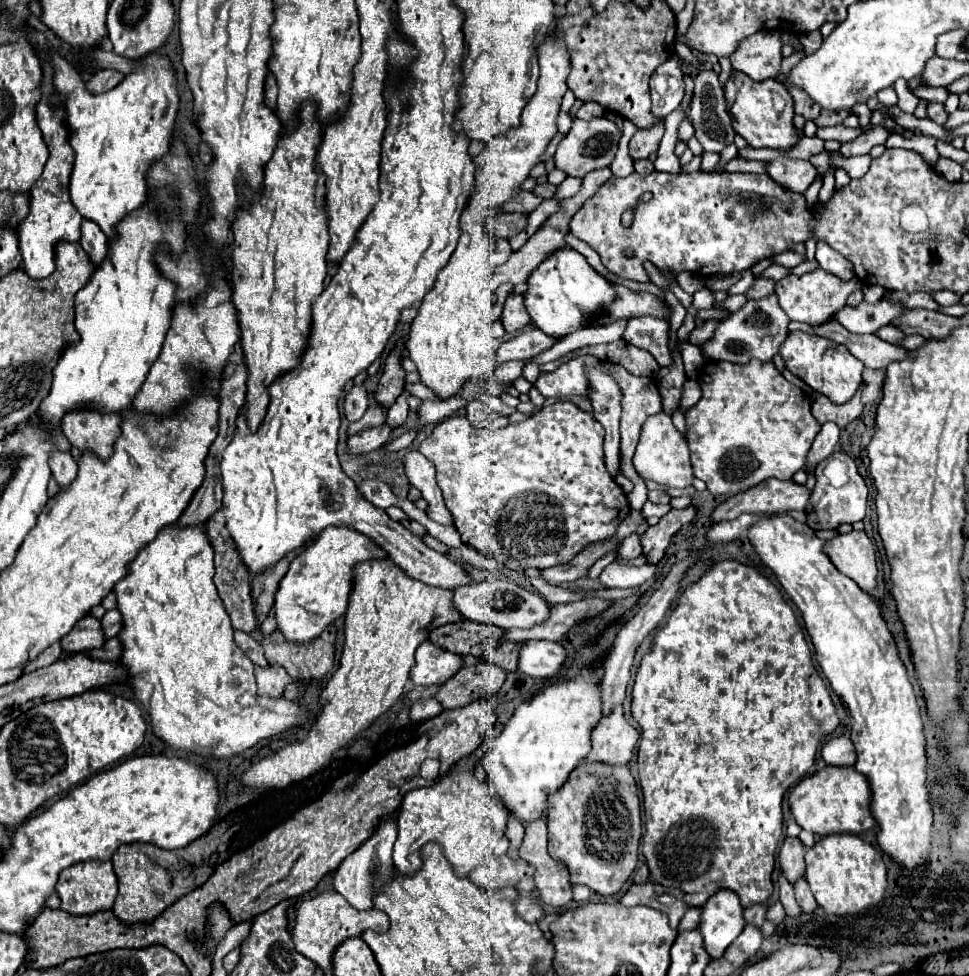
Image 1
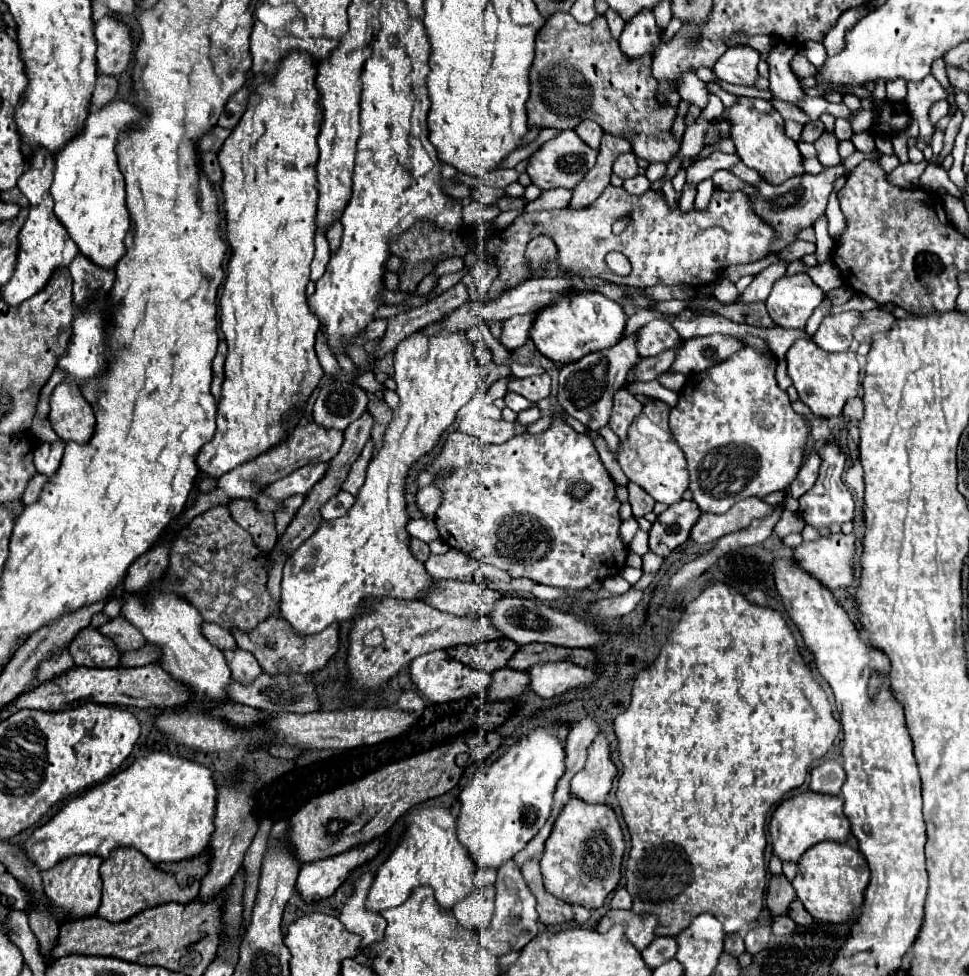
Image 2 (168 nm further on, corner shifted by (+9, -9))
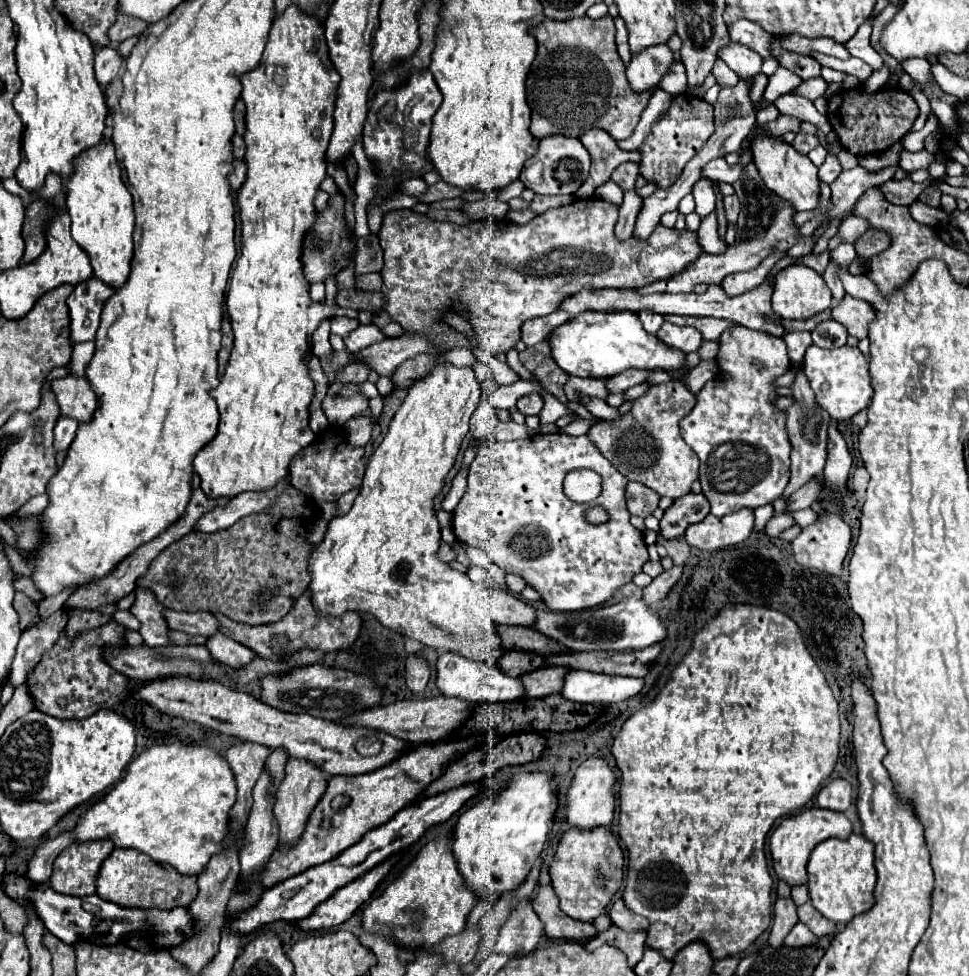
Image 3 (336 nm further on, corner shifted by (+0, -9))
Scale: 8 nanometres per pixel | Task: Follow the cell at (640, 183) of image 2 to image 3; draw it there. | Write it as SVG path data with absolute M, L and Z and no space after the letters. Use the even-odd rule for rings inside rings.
M626 191L624 193L624 201L620 205L620 213L618 213L618 223L614 229L614 235L618 239L630 239L632 237L632 229L634 229L634 221L636 215L642 207L642 199L636 195L636 191Z

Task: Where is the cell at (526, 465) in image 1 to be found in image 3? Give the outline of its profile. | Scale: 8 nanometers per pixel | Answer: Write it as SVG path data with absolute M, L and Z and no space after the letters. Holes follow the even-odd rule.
M538 433L538 435L532 435L532 437L526 437L526 439L516 439L516 441L508 441L508 443L496 443L496 441L488 441L488 443L480 443L478 445L478 451L476 451L476 457L470 465L470 475L468 475L468 487L466 487L466 493L464 497L460 499L456 511L454 511L454 533L458 537L458 541L466 543L466 545L472 545L472 547L478 547L482 549L500 569L504 569L506 573L514 573L514 575L520 575L526 585L530 585L532 589L536 589L544 601L544 605L552 611L582 611L582 609L592 609L592 607L598 607L602 603L606 603L614 591L626 583L632 581L632 577L636 573L642 571L642 565L648 561L648 549L646 549L646 543L644 543L644 537L642 533L630 523L630 513L626 509L626 499L624 499L624 491L626 491L626 483L628 479L624 475L620 475L614 467L610 467L610 463L602 457L602 453L598 449L594 449L594 445L590 443L590 439L586 435L580 435L580 437L572 437L572 435L566 435L566 433ZM572 469L592 469L596 471L600 477L602 477L602 493L590 501L590 503L574 503L570 501L564 491L562 491L562 479L566 477L568 471ZM594 505L600 505L608 511L610 519L608 523L602 523L602 525L590 525L586 523L584 519L584 511L594 507Z

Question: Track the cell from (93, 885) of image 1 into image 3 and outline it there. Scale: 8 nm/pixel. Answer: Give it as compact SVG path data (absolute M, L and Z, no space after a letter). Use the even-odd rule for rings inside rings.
M110 839L100 841L74 841L54 861L54 873L50 887L64 895L86 897L96 893L96 875L102 861L112 853L114 843Z

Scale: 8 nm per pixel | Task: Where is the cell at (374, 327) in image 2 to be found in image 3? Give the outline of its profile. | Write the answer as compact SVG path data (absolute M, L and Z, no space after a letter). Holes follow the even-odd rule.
M358 325L348 337L344 337L344 345L348 351L362 351L372 343L384 341L386 337L380 333L376 325Z

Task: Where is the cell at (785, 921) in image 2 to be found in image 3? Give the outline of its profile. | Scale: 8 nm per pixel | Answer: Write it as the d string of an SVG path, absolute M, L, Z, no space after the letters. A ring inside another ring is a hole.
M796 923L794 929L784 939L786 947L810 947L816 943L818 943L818 937L804 923Z

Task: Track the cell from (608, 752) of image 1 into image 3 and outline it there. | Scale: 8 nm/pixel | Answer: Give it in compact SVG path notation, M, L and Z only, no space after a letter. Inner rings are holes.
M590 757L584 761L570 783L570 789L566 791L566 823L570 827L578 829L596 829L596 827L608 827L614 817L614 773L606 765L604 759Z

